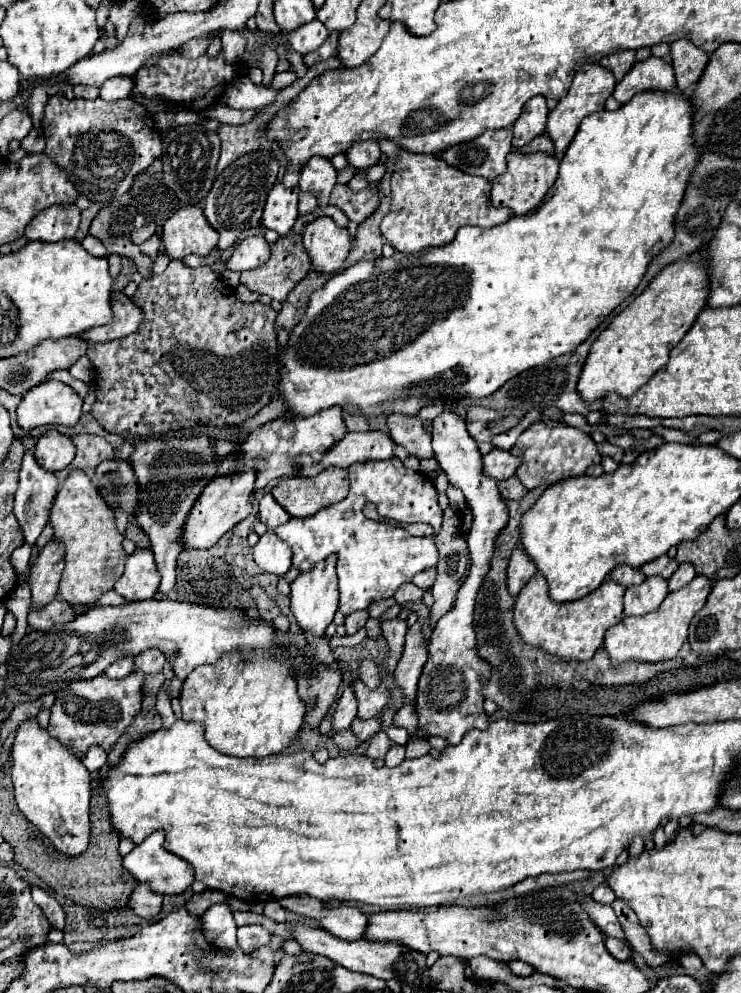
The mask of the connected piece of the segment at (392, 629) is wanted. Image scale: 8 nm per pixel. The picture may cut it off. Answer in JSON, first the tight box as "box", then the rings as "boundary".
{"box":[380,618,408,674],"boundary":[[[400,618],[384,622],[380,628],[382,628],[382,636],[388,644],[388,654],[384,656],[384,662],[380,666],[386,674],[392,674],[396,664],[400,662],[400,656],[402,656],[402,650],[404,650],[404,636],[406,636],[408,628],[406,628],[406,622],[400,620]]]}

